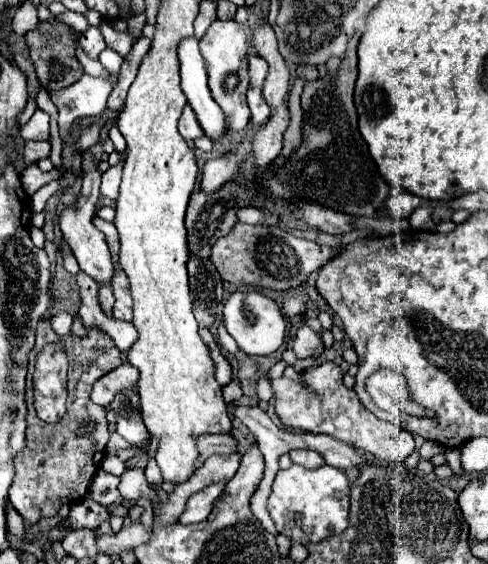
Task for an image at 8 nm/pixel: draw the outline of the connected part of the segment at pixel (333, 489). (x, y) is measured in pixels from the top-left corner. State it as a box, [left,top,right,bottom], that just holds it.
[267,464,349,544]

